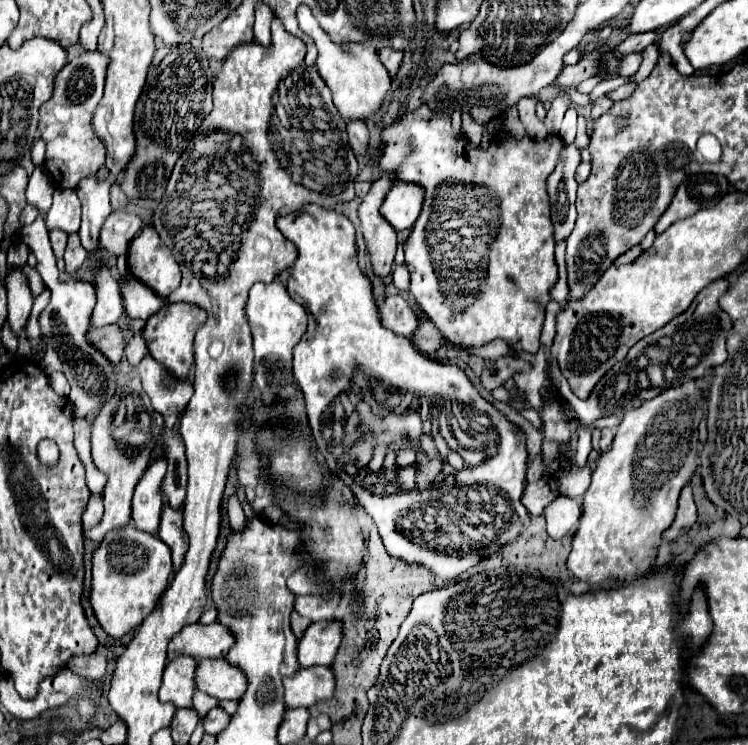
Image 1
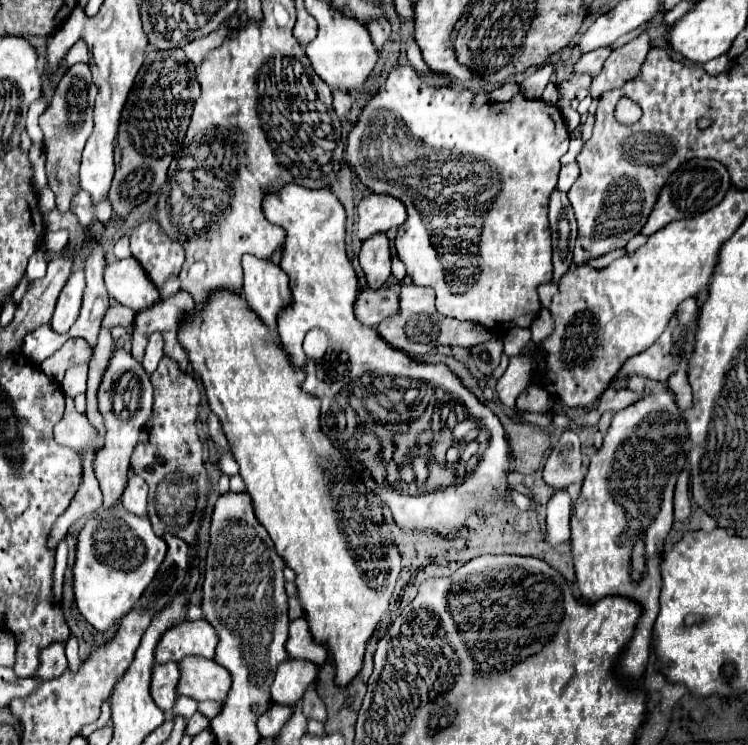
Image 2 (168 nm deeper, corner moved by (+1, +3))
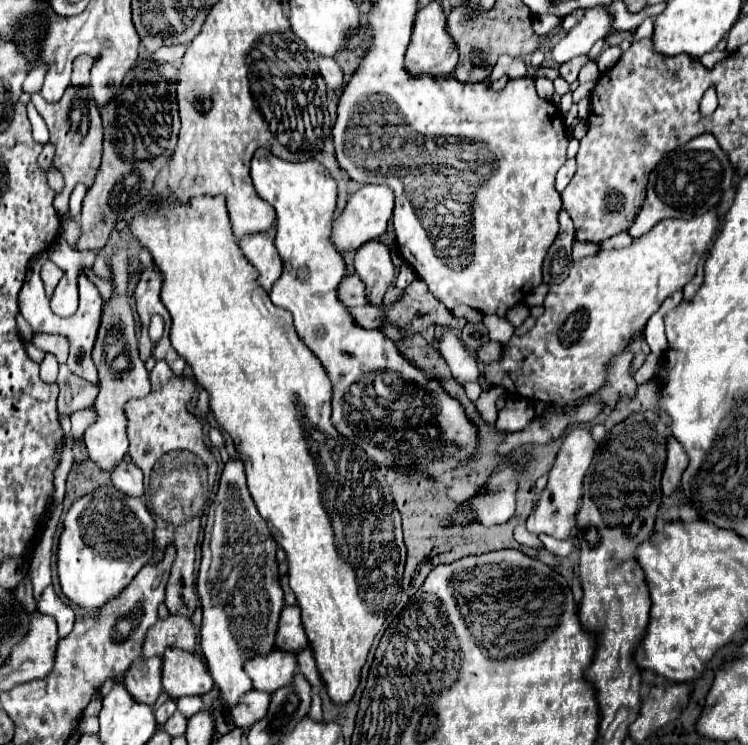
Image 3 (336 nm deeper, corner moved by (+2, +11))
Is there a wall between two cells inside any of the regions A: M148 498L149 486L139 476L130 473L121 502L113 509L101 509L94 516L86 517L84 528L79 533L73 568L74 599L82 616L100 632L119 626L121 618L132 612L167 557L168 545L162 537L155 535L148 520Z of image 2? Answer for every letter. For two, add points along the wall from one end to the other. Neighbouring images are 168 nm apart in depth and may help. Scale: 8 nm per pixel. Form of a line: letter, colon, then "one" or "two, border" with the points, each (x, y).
A: two, border (120, 502), (129, 512), (140, 516), (147, 516)

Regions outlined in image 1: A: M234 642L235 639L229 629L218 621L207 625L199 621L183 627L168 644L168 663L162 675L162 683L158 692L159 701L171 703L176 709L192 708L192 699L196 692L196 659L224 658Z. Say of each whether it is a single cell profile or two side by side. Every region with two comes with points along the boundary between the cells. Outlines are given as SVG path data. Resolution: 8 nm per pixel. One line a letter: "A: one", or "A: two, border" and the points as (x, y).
A: two, border (195, 659), (189, 655), (180, 655), (168, 661)

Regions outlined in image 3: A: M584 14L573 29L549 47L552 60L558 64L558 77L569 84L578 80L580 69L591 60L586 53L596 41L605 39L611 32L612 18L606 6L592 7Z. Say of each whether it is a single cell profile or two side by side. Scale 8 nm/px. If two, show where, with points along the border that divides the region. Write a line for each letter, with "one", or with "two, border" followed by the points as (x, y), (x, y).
A: two, border (585, 55), (573, 56), (558, 66)

